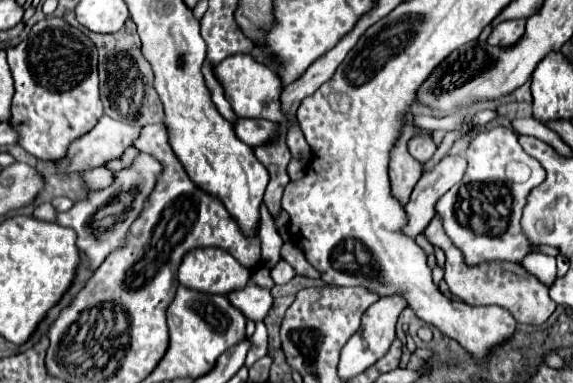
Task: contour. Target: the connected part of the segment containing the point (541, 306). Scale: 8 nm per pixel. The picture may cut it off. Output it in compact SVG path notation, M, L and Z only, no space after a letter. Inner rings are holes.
M439 215L427 225L423 231L427 241L433 247L439 247L445 251L446 261L444 264L444 280L449 287L449 291L459 297L467 305L483 307L483 305L499 305L513 313L517 323L527 323L527 325L543 325L551 313L555 311L555 303L549 297L549 287L545 287L537 277L525 271L525 267L515 265L515 263L483 263L477 267L469 267L463 261L463 255L455 245L451 245L451 239L443 233L443 225L439 221Z

